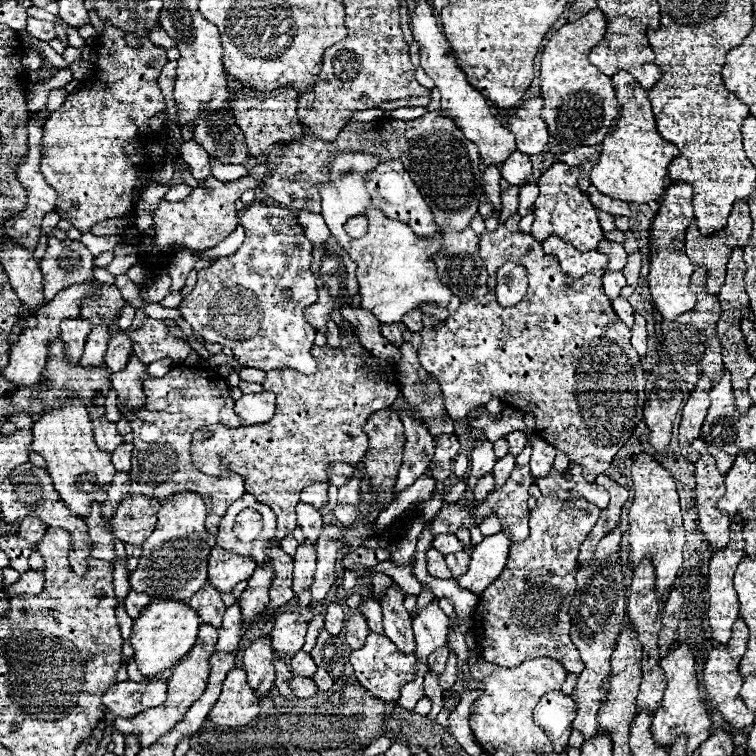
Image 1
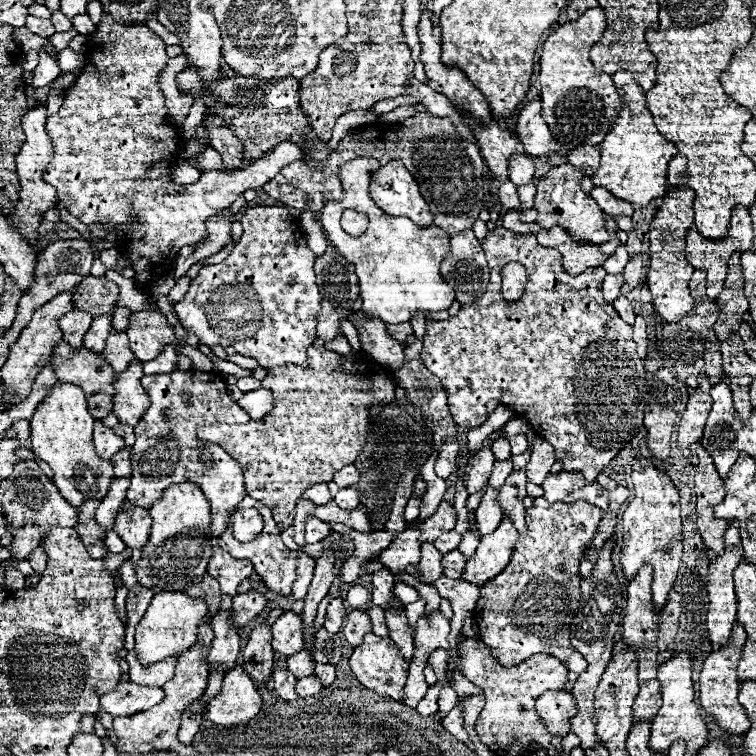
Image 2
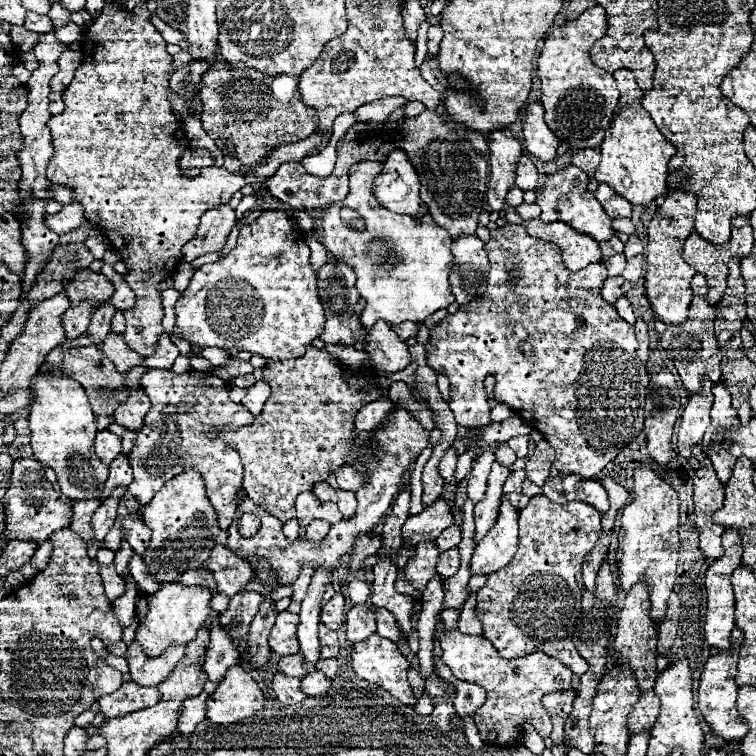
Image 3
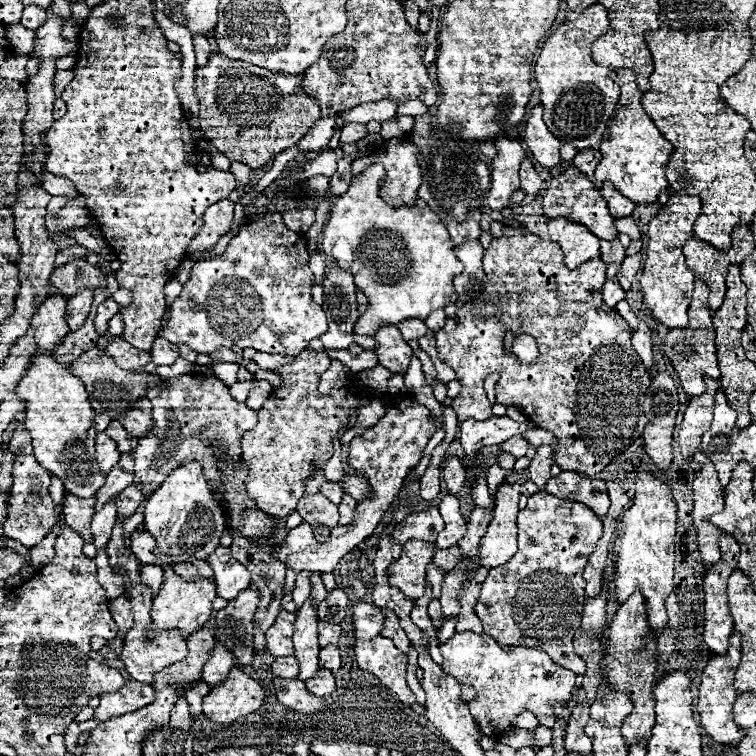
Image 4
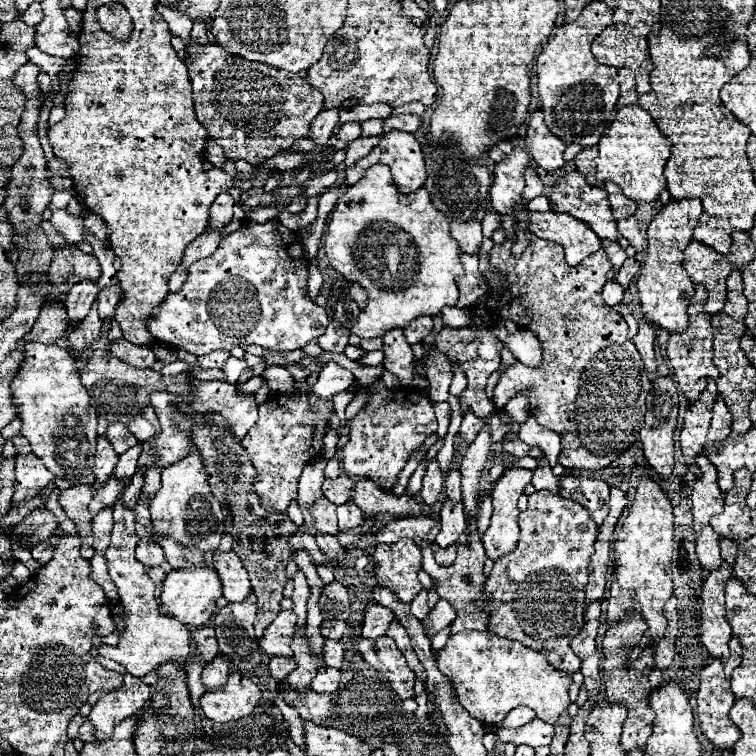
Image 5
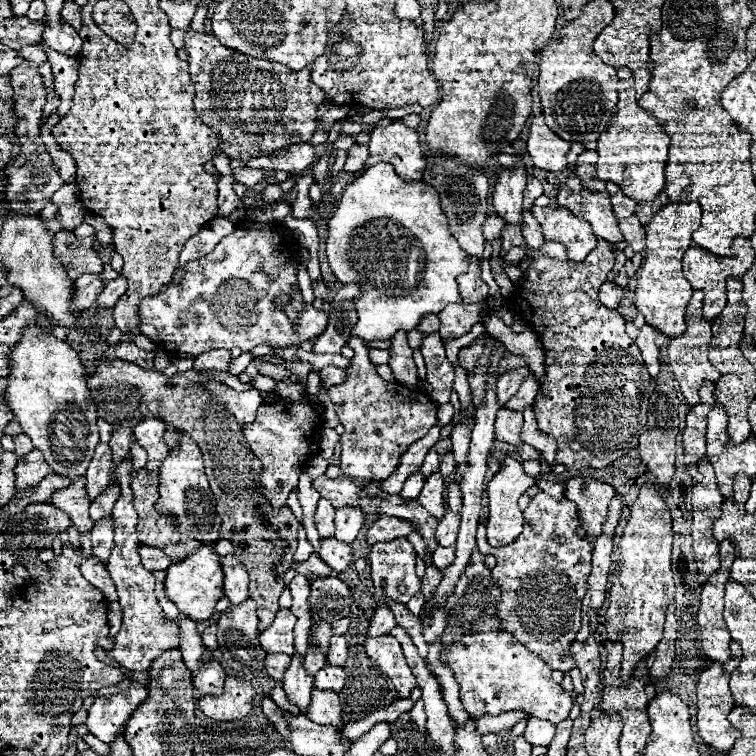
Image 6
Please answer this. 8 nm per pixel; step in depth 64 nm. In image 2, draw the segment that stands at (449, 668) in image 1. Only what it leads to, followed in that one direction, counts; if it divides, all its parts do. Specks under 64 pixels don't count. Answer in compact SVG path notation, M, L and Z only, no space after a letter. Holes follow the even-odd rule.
M437 683L427 690L426 695L418 703L415 708L416 711L422 716L431 716L438 711L438 698L439 691L442 688L442 684Z

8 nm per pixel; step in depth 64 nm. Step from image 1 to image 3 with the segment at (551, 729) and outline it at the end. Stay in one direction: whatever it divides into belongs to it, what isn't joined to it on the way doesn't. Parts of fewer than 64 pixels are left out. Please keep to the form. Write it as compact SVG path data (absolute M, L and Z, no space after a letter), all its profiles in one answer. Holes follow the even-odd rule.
M568 690L562 694L548 694L546 698L542 698L542 704L550 712L552 724L554 724L550 738L564 738L564 722L568 720L568 716L572 712L574 694L576 694L576 690Z

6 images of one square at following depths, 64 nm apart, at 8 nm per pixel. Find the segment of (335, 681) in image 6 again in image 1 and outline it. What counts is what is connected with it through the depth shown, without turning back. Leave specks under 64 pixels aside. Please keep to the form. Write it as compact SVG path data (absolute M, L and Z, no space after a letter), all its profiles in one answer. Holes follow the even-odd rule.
M294 676L292 678L290 688L294 690L294 696L296 698L310 698L310 696L314 696L318 692L312 678L300 678L300 676Z

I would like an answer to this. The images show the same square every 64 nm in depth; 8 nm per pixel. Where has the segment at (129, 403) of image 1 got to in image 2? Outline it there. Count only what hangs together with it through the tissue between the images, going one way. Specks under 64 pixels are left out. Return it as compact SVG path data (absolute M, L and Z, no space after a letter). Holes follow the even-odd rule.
M132 362L126 372L116 374L116 394L114 394L114 414L120 424L136 426L142 414L150 408L150 398L140 386L142 362Z

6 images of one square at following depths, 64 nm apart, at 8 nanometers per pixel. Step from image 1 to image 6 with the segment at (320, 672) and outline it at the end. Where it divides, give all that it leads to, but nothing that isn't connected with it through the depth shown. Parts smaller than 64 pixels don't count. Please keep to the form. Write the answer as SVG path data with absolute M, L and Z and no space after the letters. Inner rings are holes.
M346 634L334 636L330 640L330 656L328 656L328 664L330 666L344 666L344 662L348 660L348 642L346 642Z

